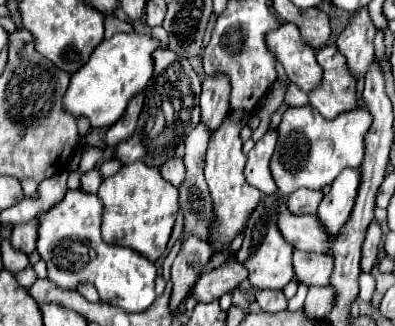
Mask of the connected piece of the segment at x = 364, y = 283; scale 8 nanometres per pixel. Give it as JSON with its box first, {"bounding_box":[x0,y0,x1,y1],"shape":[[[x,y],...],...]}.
{"bounding_box":[358,272,376,302],"shape":[[[362,272],[358,281],[358,298],[366,302],[370,302],[372,296],[374,296],[374,292],[376,292],[376,280],[374,280],[374,276],[372,276],[372,274],[366,274],[366,272]]]}

